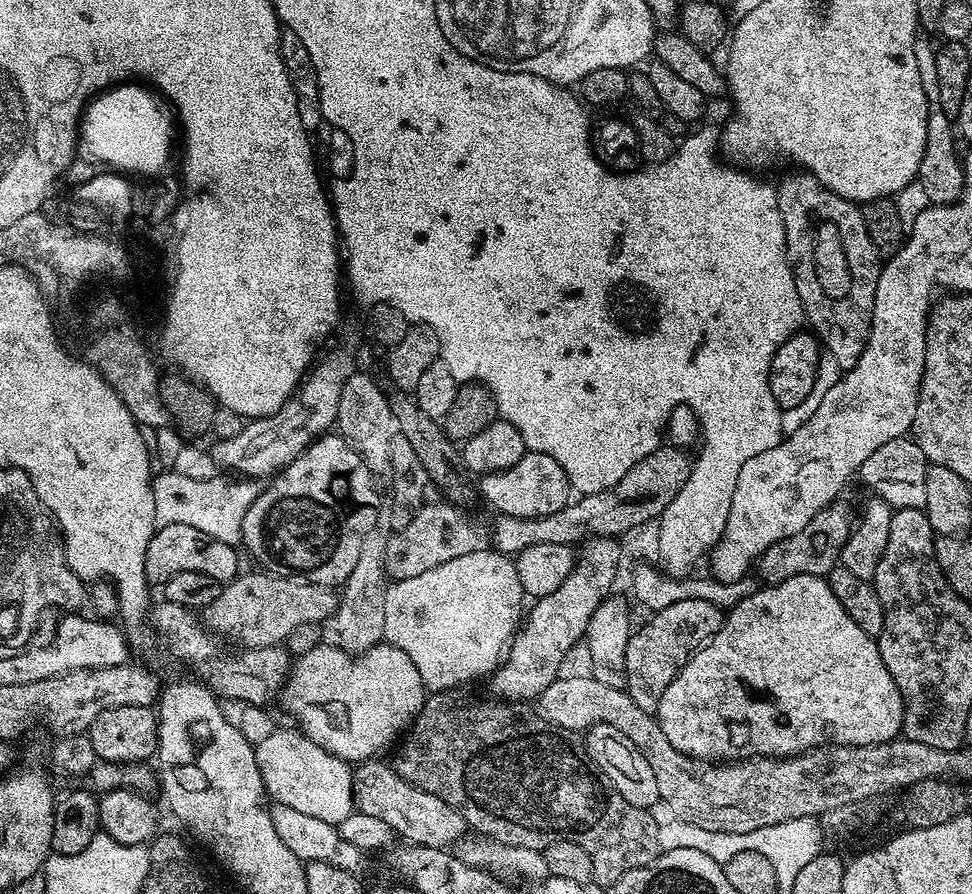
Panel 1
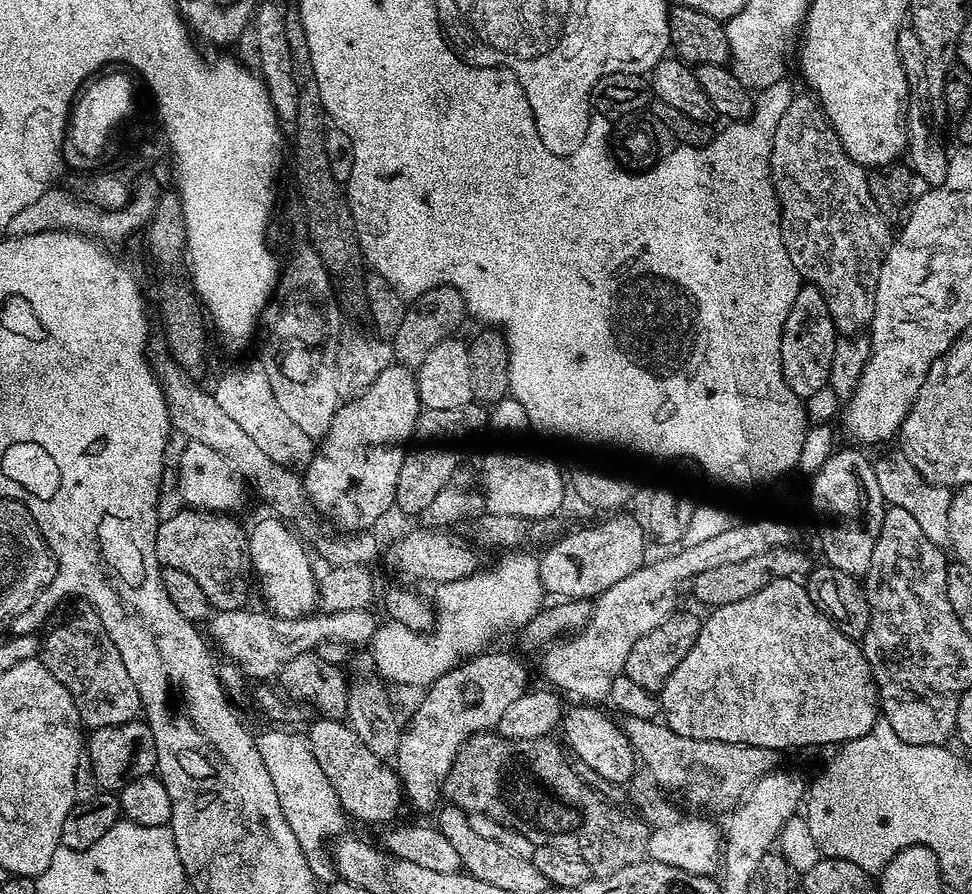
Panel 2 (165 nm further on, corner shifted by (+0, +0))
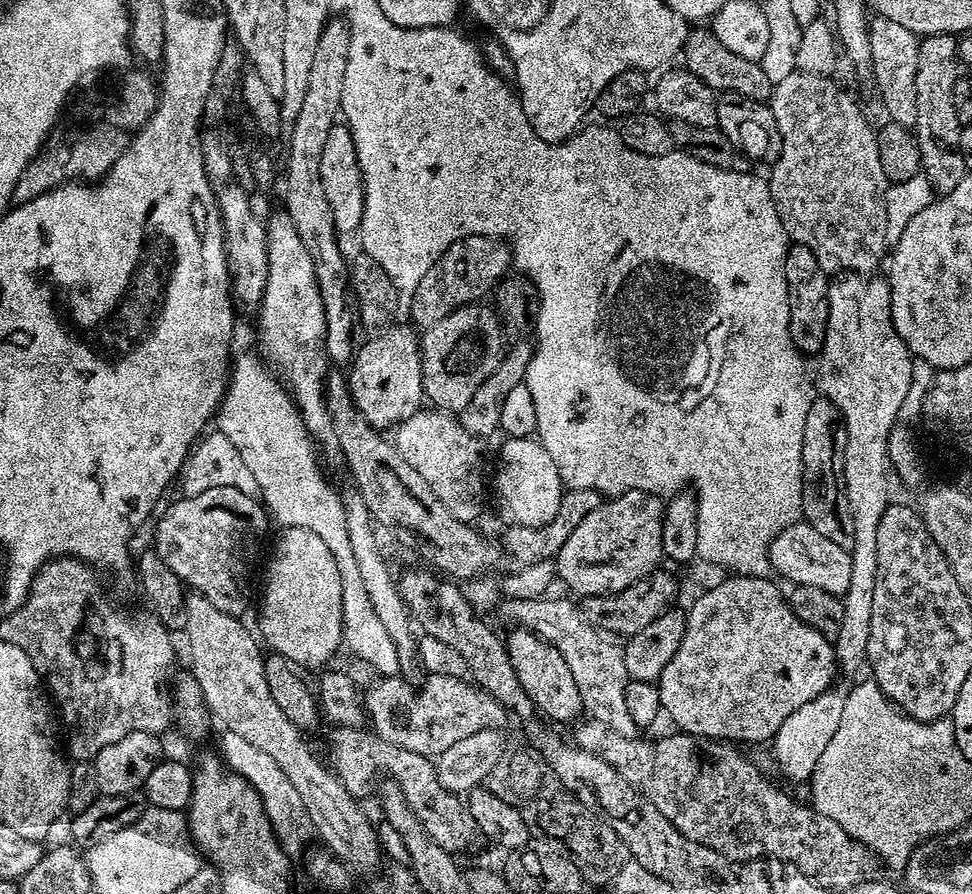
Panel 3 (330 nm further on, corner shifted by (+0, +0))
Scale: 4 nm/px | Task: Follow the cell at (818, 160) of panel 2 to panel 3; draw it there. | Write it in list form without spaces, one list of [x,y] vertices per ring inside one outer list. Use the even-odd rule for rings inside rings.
[[[795,70],[787,75],[782,82],[773,84],[772,99],[770,107],[774,114],[774,122],[778,122],[778,134],[782,138],[782,150],[780,157],[771,165],[772,176],[767,177],[768,189],[772,192],[774,206],[778,210],[778,218],[782,222],[784,232],[792,244],[801,244],[814,254],[818,260],[818,266],[822,266],[825,274],[855,274],[857,276],[868,276],[876,267],[883,265],[886,260],[886,253],[890,245],[886,238],[886,210],[884,209],[884,192],[880,184],[885,183],[882,174],[882,162],[878,159],[878,142],[876,141],[876,128],[868,125],[862,109],[856,105],[856,100],[844,88],[835,84],[831,75],[820,75],[818,73],[806,73],[803,70]]]

